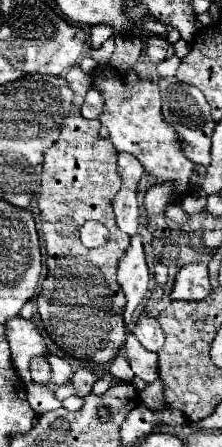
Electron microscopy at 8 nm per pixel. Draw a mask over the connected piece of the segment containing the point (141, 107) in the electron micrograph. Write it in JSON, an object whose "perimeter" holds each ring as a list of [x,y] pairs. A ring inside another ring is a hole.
{"perimeter":[[[111,68],[109,78],[95,78],[93,84],[99,88],[103,94],[103,114],[99,116],[99,122],[107,126],[109,130],[109,140],[113,142],[117,152],[129,152],[133,154],[145,174],[153,178],[155,184],[173,184],[173,194],[169,198],[171,204],[181,202],[185,196],[195,194],[195,186],[191,186],[191,174],[195,170],[195,164],[183,154],[181,150],[181,138],[179,134],[163,120],[161,116],[161,96],[159,96],[159,86],[153,80],[143,80],[139,78],[137,82],[127,82],[121,72]],[[129,96],[129,98],[123,98]]]}

